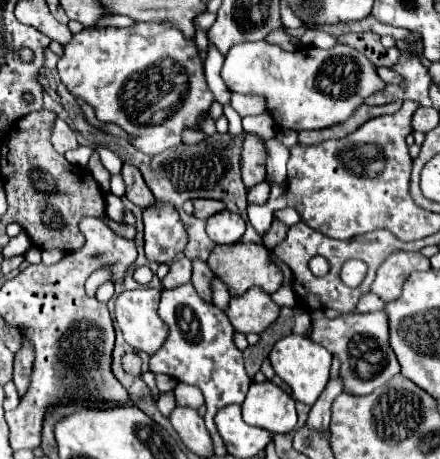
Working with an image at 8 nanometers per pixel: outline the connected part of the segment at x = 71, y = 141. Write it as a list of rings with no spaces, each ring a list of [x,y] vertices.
[[[57,118],[57,120],[53,122],[51,144],[53,144],[55,150],[61,152],[61,154],[65,154],[67,150],[73,150],[73,148],[79,146],[79,144],[77,144],[77,138],[75,138],[75,132],[73,132],[61,118]]]

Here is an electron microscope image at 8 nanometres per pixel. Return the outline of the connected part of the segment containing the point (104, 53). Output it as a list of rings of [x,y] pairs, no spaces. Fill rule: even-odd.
[[[139,22],[129,28],[85,28],[63,46],[57,70],[73,96],[81,96],[95,108],[99,122],[121,126],[133,138],[131,144],[149,156],[181,144],[185,128],[199,130],[199,122],[215,102],[203,76],[203,60],[199,58],[197,44],[169,22]]]

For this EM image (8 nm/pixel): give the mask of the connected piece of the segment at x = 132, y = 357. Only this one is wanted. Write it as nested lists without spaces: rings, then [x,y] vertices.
[[[129,352],[121,358],[121,366],[127,374],[131,376],[139,376],[139,370],[141,370],[141,358],[135,354],[135,352]]]

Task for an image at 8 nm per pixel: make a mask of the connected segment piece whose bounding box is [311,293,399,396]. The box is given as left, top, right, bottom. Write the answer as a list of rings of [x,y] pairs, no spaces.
[[[369,293],[360,299],[356,312],[342,314],[333,320],[325,318],[321,312],[311,312],[313,342],[325,346],[333,356],[339,358],[339,376],[343,382],[343,392],[347,394],[371,394],[375,388],[379,388],[399,372],[399,362],[389,348],[387,316],[385,312],[374,312],[383,310],[384,306],[385,303],[377,295]]]

